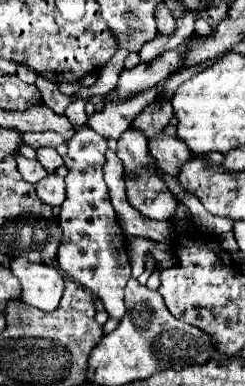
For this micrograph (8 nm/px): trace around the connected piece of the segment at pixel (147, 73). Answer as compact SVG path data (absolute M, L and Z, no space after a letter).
M187 39L183 45L179 45L175 51L165 53L163 57L153 59L151 63L139 63L135 69L123 69L117 85L111 89L111 93L105 95L103 103L115 103L121 99L131 99L133 95L139 95L141 91L147 91L149 87L155 87L159 81L163 81L171 71L179 67L179 59L191 39Z

